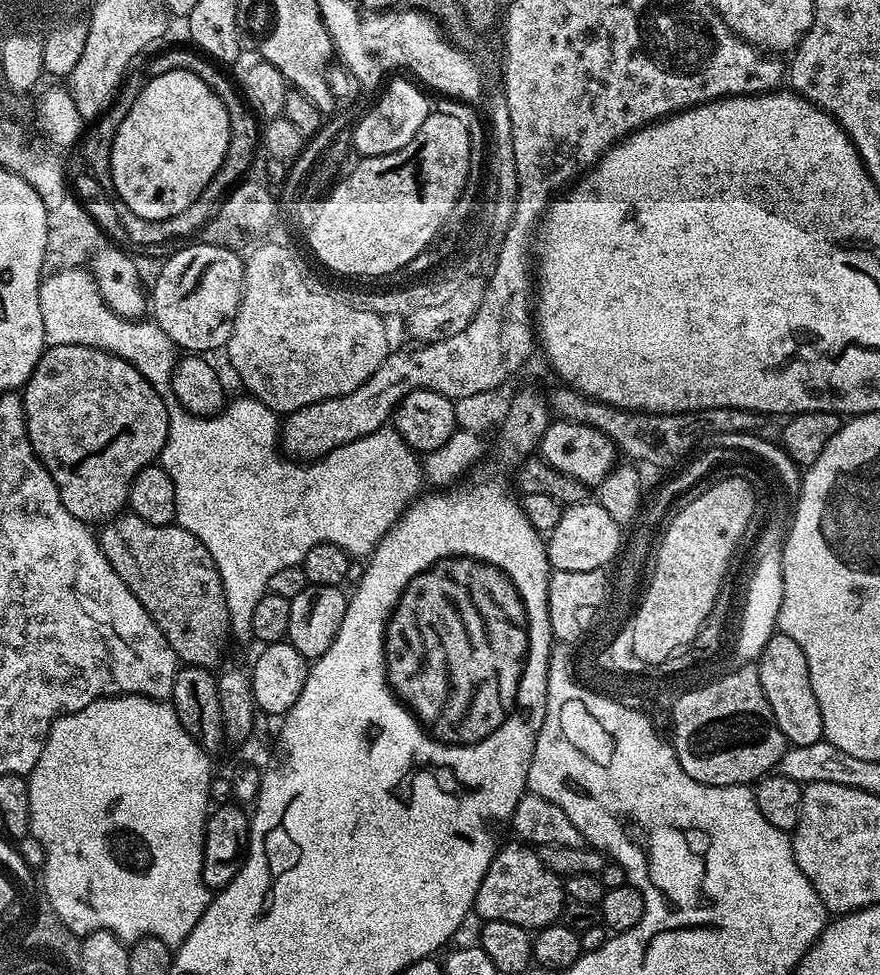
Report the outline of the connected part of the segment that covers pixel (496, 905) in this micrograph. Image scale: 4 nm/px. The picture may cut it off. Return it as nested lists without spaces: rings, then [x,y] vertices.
[[[523,842],[515,843],[505,843],[490,862],[490,870],[486,870],[482,886],[478,886],[475,915],[480,915],[481,921],[514,922],[514,926],[522,926],[529,930],[539,930],[548,924],[557,923],[566,903],[564,880],[555,876],[544,865],[535,847]]]

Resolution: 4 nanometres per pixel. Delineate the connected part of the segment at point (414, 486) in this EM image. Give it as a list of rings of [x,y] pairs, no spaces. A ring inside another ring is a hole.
[[[244,394],[241,400],[225,403],[224,407],[212,416],[196,416],[194,413],[185,412],[179,406],[169,407],[168,410],[168,441],[164,443],[164,450],[160,453],[158,460],[170,478],[174,482],[174,494],[176,495],[176,519],[175,523],[184,527],[194,537],[201,540],[206,546],[210,556],[214,560],[214,566],[221,575],[222,589],[225,591],[226,606],[229,607],[229,622],[231,624],[231,635],[240,639],[242,643],[253,643],[252,619],[254,618],[254,606],[268,592],[268,583],[278,570],[286,570],[286,566],[295,564],[303,565],[306,554],[314,550],[314,546],[319,544],[333,544],[338,546],[343,552],[347,552],[349,557],[367,558],[371,556],[374,549],[380,545],[380,539],[391,530],[393,524],[404,515],[409,504],[413,503],[421,495],[420,483],[425,483],[422,460],[413,449],[408,447],[408,443],[396,433],[391,427],[385,426],[379,432],[370,434],[366,438],[358,438],[341,448],[335,448],[327,456],[308,462],[297,462],[289,458],[282,451],[280,442],[280,430],[282,420],[271,408],[266,407],[261,400]]]

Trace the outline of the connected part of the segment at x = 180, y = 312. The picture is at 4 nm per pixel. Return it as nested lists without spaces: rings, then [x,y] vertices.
[[[199,243],[185,245],[186,248],[162,262],[158,280],[150,288],[150,312],[153,321],[181,351],[190,354],[210,354],[208,352],[212,350],[223,349],[233,332],[233,322],[240,309],[244,289],[244,260],[231,247]]]

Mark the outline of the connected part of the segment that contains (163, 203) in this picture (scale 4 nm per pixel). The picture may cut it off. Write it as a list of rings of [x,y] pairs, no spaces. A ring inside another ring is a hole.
[[[170,70],[151,77],[148,82],[140,93],[135,93],[130,110],[116,131],[110,149],[112,187],[118,199],[126,202],[134,214],[147,220],[165,220],[174,214],[182,214],[182,210],[206,190],[210,178],[214,178],[222,166],[230,142],[230,120],[218,94],[192,72]]]

